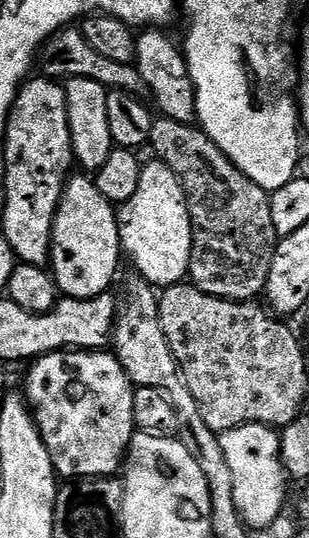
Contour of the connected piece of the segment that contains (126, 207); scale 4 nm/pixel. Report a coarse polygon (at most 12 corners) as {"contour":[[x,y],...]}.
{"contour":[[143,164],[117,209],[122,250],[158,290],[187,279],[192,222],[181,182]]}

